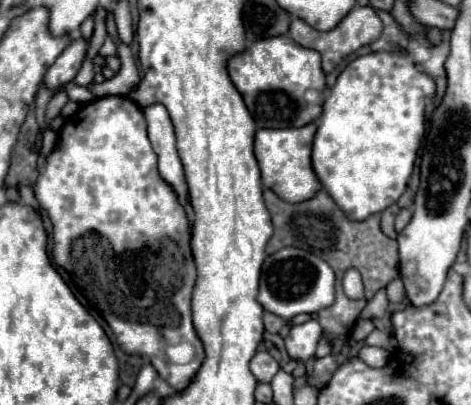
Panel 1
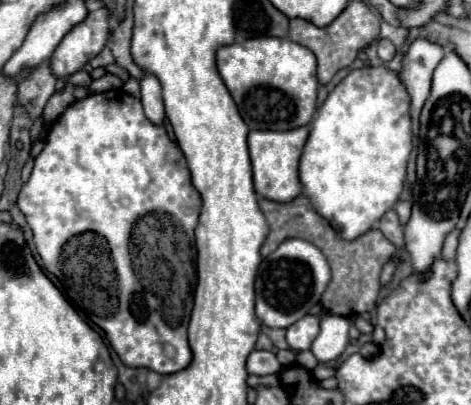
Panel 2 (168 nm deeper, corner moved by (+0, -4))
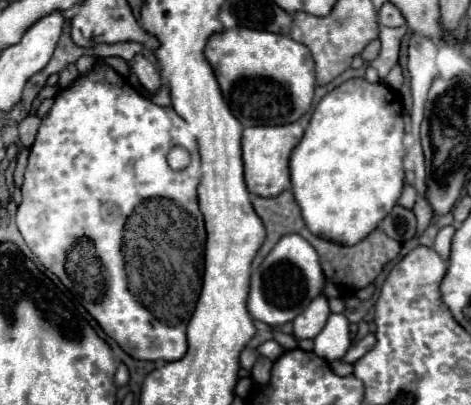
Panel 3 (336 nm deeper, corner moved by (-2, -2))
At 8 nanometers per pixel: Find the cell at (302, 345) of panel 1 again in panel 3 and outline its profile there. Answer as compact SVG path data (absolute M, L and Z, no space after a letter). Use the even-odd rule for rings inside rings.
M317 296L309 306L307 310L303 310L303 314L299 314L295 320L293 320L293 336L297 340L307 340L307 338L315 338L327 318L329 318L329 304L327 304L327 298L325 296Z

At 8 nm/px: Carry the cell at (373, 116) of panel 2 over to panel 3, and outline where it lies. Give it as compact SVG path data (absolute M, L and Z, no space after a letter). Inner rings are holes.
M351 78L323 96L311 116L309 128L291 152L289 162L291 190L301 206L307 228L315 236L353 246L379 226L379 222L391 212L391 206L397 204L405 184L403 134L405 122L401 96L383 82L371 84L365 78Z

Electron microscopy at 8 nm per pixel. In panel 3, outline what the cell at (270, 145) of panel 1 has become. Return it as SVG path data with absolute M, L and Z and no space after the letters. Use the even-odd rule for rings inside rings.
M299 122L285 126L253 126L243 132L243 162L245 162L245 182L251 194L273 198L291 186L289 178L289 156L291 150L303 138L303 128Z

